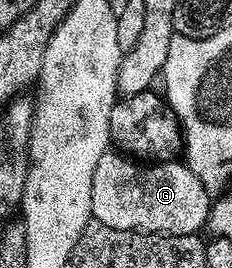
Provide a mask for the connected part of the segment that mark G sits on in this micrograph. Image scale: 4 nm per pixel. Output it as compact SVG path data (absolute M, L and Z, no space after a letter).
M108 149L97 161L97 169L93 169L91 217L94 222L113 229L194 235L204 230L212 202L212 196L183 161L151 161L140 165L134 158Z

